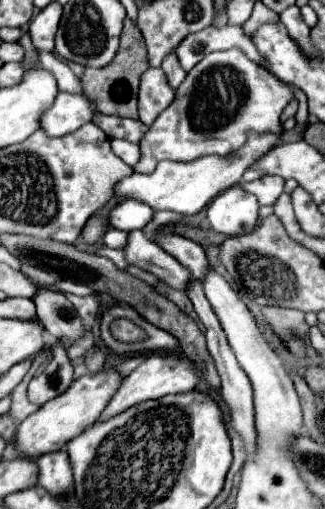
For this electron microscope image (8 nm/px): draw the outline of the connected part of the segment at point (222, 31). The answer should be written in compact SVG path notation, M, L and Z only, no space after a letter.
M228 24L222 28L210 26L210 28L204 28L202 32L186 36L186 40L182 40L182 44L178 44L176 54L178 54L182 68L188 72L206 54L210 54L214 50L228 50L228 48L238 48L250 60L264 66L264 58L258 54L258 50L250 42L250 38L242 32L242 28L240 26L228 26Z

